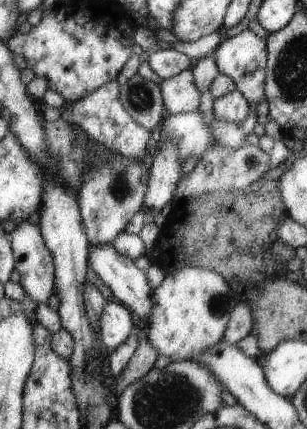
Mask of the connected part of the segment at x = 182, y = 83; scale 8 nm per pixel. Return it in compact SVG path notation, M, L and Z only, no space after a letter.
M192 67L162 81L161 88L168 115L190 113L198 109L201 93L196 87Z

